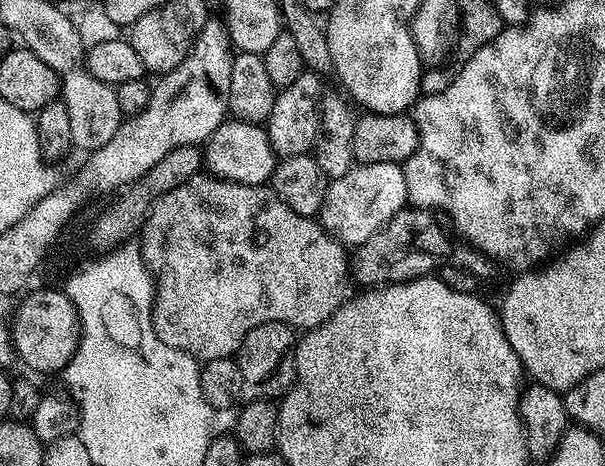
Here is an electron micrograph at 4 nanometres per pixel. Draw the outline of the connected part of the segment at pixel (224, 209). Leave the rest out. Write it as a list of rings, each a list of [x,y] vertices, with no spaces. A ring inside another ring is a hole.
[[[205,171],[196,173],[191,179],[179,183],[179,187],[160,194],[152,202],[146,219],[142,224],[142,231],[139,248],[144,257],[144,263],[148,268],[153,265],[157,267],[157,270],[152,273],[154,276],[153,330],[156,333],[156,337],[161,342],[167,344],[167,346],[174,347],[175,350],[181,350],[185,354],[190,354],[203,363],[211,359],[234,356],[237,350],[240,349],[243,339],[246,338],[247,332],[254,330],[255,327],[259,327],[263,323],[283,322],[297,331],[308,331],[319,327],[327,319],[331,319],[334,311],[344,301],[354,296],[355,293],[355,288],[353,289],[355,281],[351,276],[351,257],[347,252],[346,246],[327,233],[320,220],[304,217],[303,215],[295,215],[295,211],[291,211],[291,207],[287,207],[287,203],[280,201],[273,194],[272,188],[265,185],[240,185],[234,181],[224,181],[222,177],[212,176]],[[237,249],[241,251],[241,255],[243,255],[241,259],[243,261],[245,261],[247,255],[251,255],[251,259],[255,255],[257,263],[253,263],[249,271],[241,269],[237,273]]]

